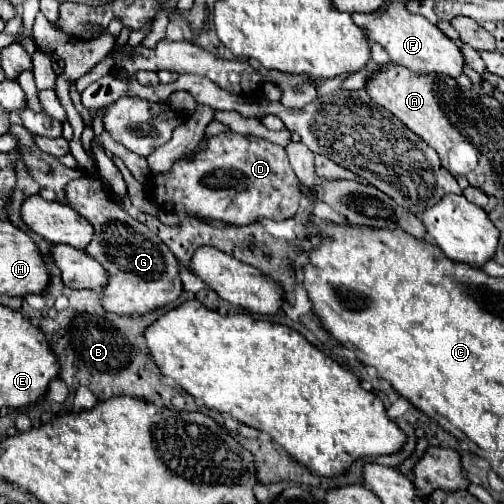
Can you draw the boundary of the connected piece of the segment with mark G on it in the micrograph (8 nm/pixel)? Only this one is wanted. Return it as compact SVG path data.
M79 178L67 186L67 204L87 218L93 228L93 240L85 248L89 256L99 260L109 274L103 292L103 308L115 314L149 314L179 298L183 292L177 258L171 250L139 220L131 218L109 194L105 184L97 178Z

